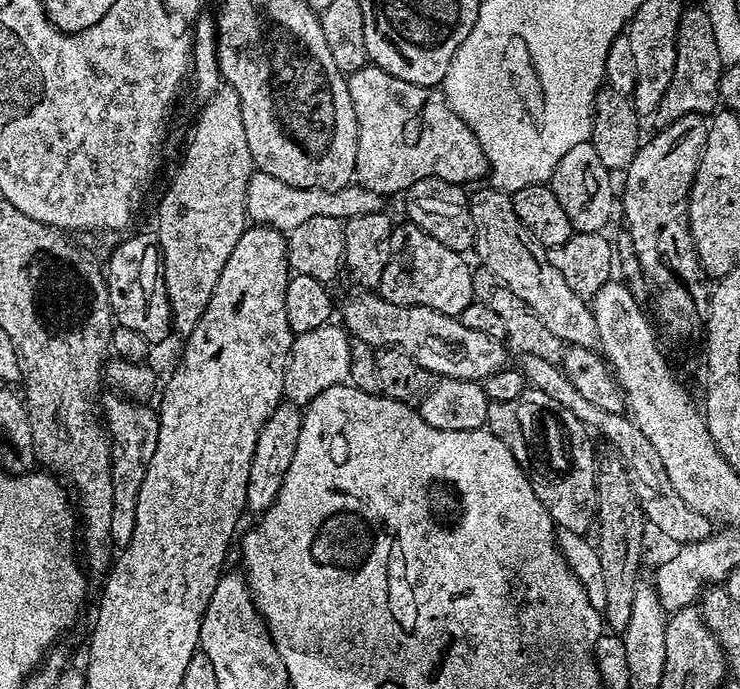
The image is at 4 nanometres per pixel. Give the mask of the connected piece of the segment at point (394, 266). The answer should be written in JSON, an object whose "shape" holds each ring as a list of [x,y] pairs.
{"shape":[[[411,222],[393,227],[386,245],[386,255],[380,265],[378,294],[391,304],[402,306],[426,306],[446,314],[459,317],[468,304],[473,303],[472,272],[465,257],[459,252],[442,246]]]}

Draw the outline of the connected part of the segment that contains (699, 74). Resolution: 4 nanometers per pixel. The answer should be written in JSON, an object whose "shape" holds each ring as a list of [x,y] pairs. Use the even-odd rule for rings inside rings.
{"shape":[[[685,7],[676,26],[676,53],[670,86],[666,86],[662,102],[658,102],[655,112],[652,113],[651,123],[663,126],[683,116],[711,113],[718,104],[721,71],[722,61],[710,30],[710,18],[704,13],[703,7]]]}

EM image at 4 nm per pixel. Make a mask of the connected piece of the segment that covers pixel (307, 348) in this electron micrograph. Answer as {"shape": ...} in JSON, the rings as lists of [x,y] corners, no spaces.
{"shape":[[[329,322],[318,330],[301,332],[292,341],[288,350],[288,363],[283,371],[283,395],[287,403],[307,406],[313,396],[335,384],[345,383],[349,379],[348,371],[352,368],[352,348],[348,345],[350,336],[343,327]]]}

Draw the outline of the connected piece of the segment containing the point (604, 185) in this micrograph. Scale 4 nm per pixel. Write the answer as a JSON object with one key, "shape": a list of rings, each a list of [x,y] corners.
{"shape":[[[592,143],[579,144],[574,146],[574,150],[566,150],[566,154],[562,154],[562,162],[554,166],[550,187],[554,198],[558,200],[558,206],[562,206],[566,218],[575,231],[599,233],[605,231],[604,227],[612,216],[611,179],[613,180],[613,177],[608,168],[602,166]]]}

